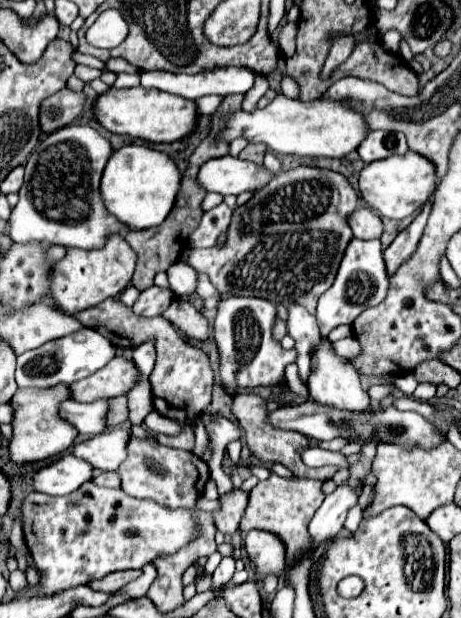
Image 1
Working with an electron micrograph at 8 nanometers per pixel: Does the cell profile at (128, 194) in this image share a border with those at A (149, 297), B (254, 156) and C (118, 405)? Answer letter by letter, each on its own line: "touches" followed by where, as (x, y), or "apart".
A: apart
B: apart
C: apart

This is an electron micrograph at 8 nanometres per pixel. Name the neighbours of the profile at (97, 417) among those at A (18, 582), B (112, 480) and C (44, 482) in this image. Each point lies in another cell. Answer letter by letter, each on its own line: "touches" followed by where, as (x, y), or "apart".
A: apart
B: apart
C: apart

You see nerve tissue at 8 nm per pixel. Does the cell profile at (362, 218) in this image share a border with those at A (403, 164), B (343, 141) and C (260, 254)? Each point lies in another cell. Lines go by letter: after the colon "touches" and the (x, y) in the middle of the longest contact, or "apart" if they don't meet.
A: touches (372, 209)
B: apart
C: touches (348, 217)

